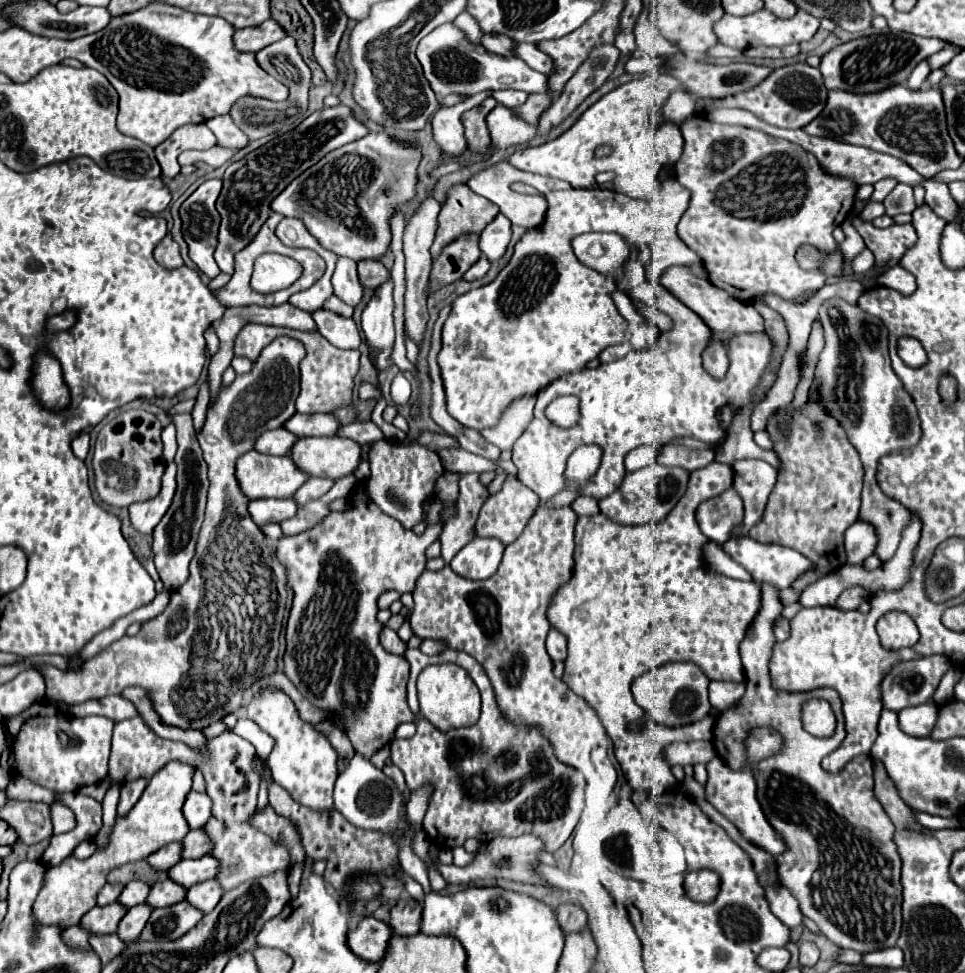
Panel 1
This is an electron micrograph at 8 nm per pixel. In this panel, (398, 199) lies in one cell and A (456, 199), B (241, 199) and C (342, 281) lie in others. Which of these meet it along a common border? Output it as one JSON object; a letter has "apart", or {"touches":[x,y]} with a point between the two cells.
{"A":"apart","B":{"touches":[313,165]},"C":{"touches":[334,269]}}

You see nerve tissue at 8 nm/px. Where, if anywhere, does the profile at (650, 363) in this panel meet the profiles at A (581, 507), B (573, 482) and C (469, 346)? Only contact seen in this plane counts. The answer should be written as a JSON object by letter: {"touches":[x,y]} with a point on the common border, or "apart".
{"A":{"touches":[590,495]},"B":{"touches":[565,464]},"C":{"touches":[560,378]}}

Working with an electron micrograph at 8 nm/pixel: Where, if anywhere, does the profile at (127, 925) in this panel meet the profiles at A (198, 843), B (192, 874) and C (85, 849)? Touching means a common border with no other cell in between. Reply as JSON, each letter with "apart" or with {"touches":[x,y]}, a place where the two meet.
{"A":"apart","B":"apart","C":"apart"}

